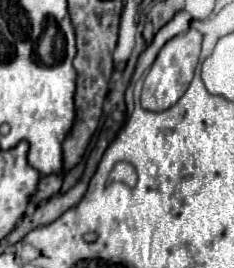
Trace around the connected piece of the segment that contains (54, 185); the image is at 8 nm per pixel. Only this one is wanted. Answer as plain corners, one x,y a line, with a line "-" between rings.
42,176
40,182
38,182
38,190
36,194
32,196
32,202
38,202
38,198
50,198
52,194
56,194
62,186
62,176

